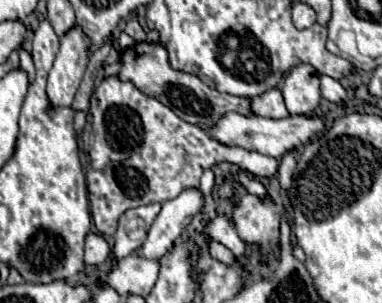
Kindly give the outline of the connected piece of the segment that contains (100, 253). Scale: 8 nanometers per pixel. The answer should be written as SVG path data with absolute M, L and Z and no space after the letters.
M90 232L86 236L86 240L84 240L84 260L86 260L86 266L106 264L106 256L108 254L110 254L108 242L100 234Z

